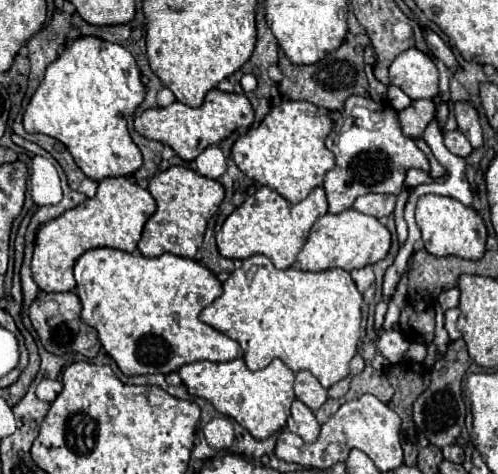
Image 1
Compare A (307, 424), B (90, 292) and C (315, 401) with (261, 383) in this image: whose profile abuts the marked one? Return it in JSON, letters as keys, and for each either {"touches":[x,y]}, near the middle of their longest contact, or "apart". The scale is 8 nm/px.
{"A":{"touches":[289,413]},"B":{"touches":[208,360]},"C":{"touches":[293,386]}}

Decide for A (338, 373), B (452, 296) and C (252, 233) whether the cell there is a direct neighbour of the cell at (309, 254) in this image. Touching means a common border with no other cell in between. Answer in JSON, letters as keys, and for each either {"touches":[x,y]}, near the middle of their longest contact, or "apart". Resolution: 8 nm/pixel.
{"A":{"touches":[324,269]},"B":"apart","C":{"touches":[308,236]}}

